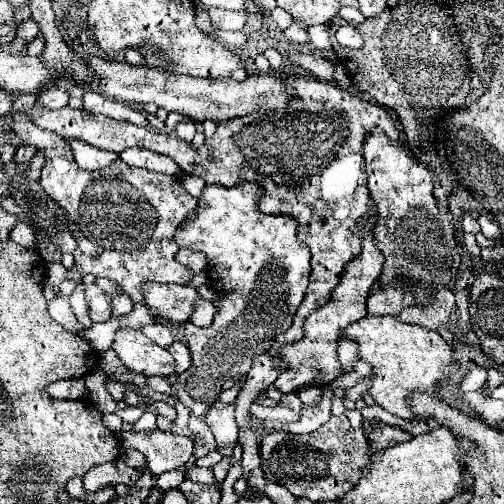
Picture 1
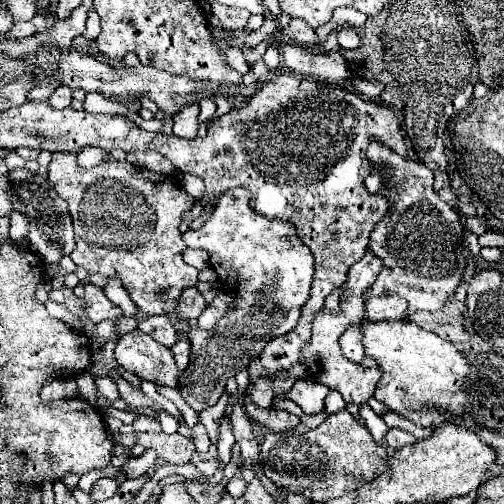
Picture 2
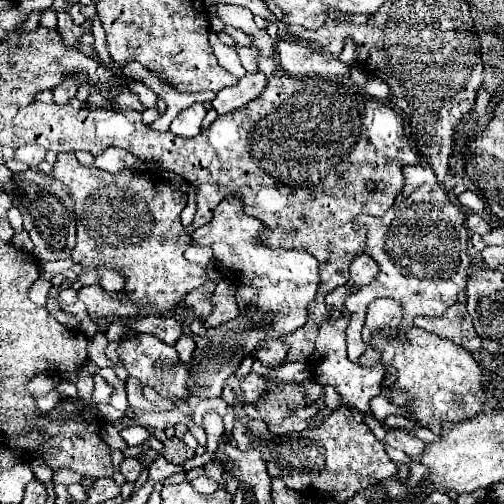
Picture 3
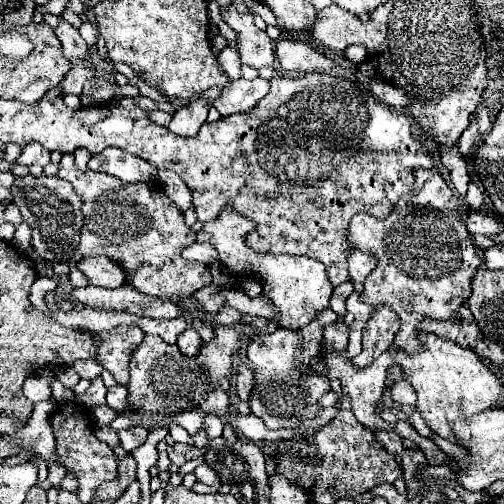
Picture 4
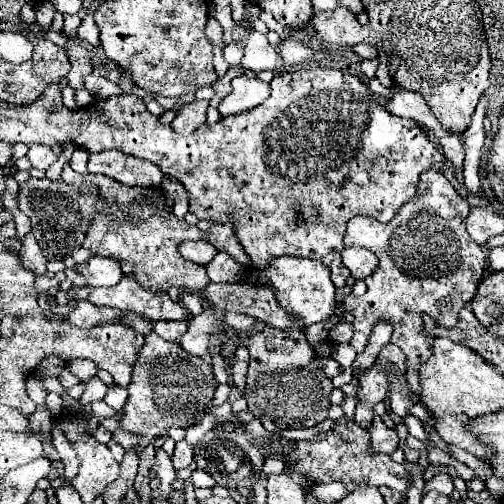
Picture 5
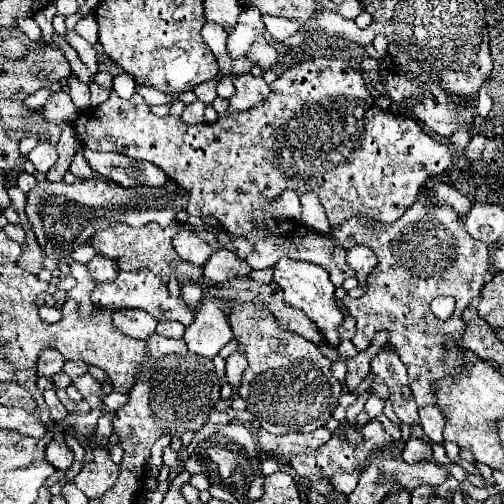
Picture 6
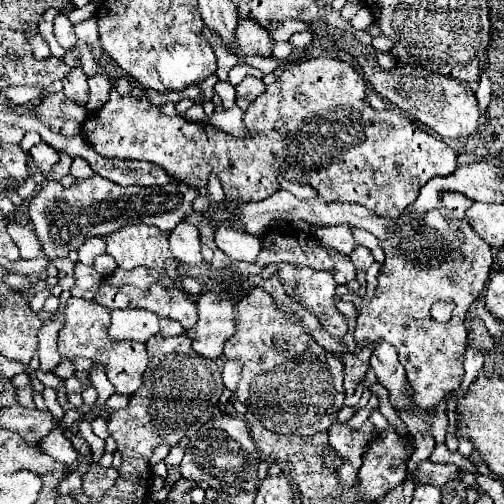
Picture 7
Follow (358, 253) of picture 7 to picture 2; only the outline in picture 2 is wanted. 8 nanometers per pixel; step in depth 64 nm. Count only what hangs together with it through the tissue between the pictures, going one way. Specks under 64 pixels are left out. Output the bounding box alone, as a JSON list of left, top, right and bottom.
[300,250,382,404]

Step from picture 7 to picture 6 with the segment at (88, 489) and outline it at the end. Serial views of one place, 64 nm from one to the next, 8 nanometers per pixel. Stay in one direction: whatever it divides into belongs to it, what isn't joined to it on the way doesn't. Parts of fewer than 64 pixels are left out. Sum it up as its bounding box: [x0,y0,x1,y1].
[74,444,118,500]

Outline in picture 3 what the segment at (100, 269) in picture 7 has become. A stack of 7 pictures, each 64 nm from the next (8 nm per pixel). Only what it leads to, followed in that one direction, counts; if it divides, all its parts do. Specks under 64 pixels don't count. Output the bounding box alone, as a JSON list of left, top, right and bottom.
[100,272,124,298]

